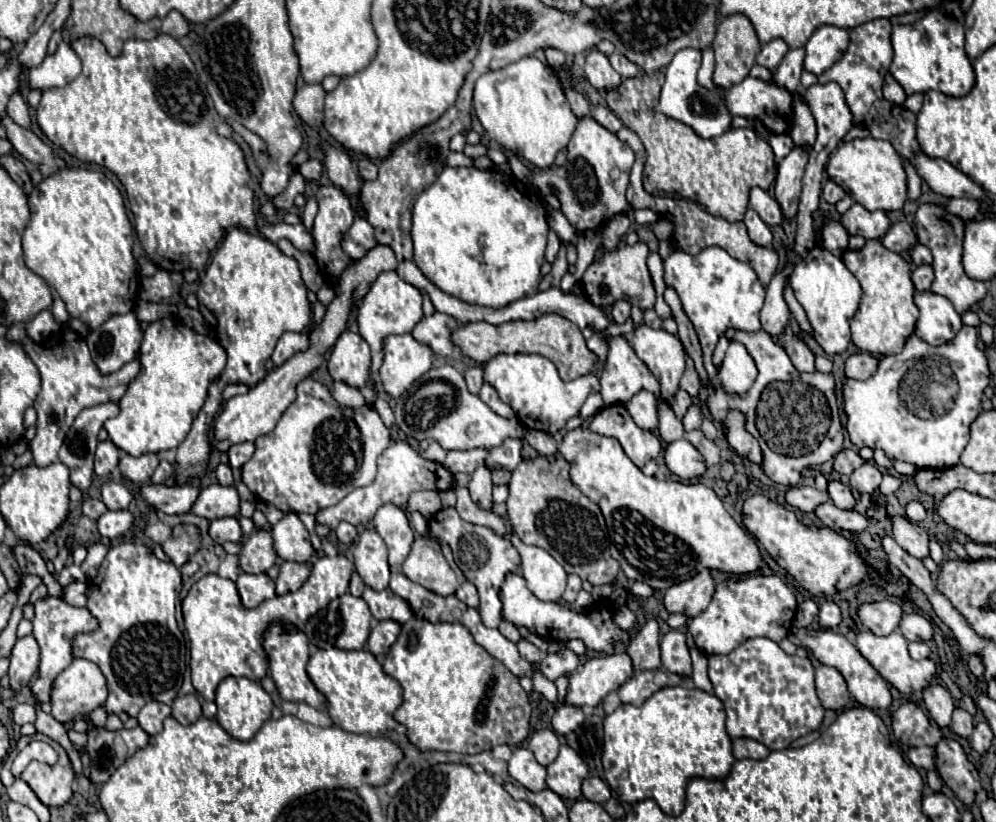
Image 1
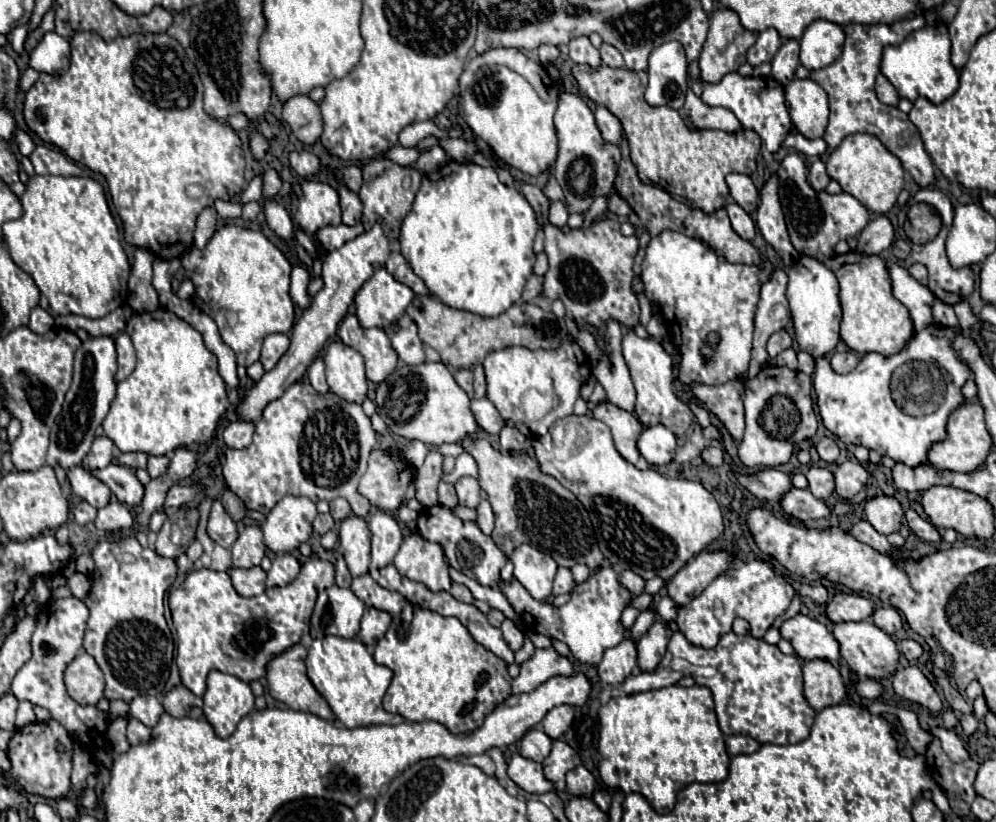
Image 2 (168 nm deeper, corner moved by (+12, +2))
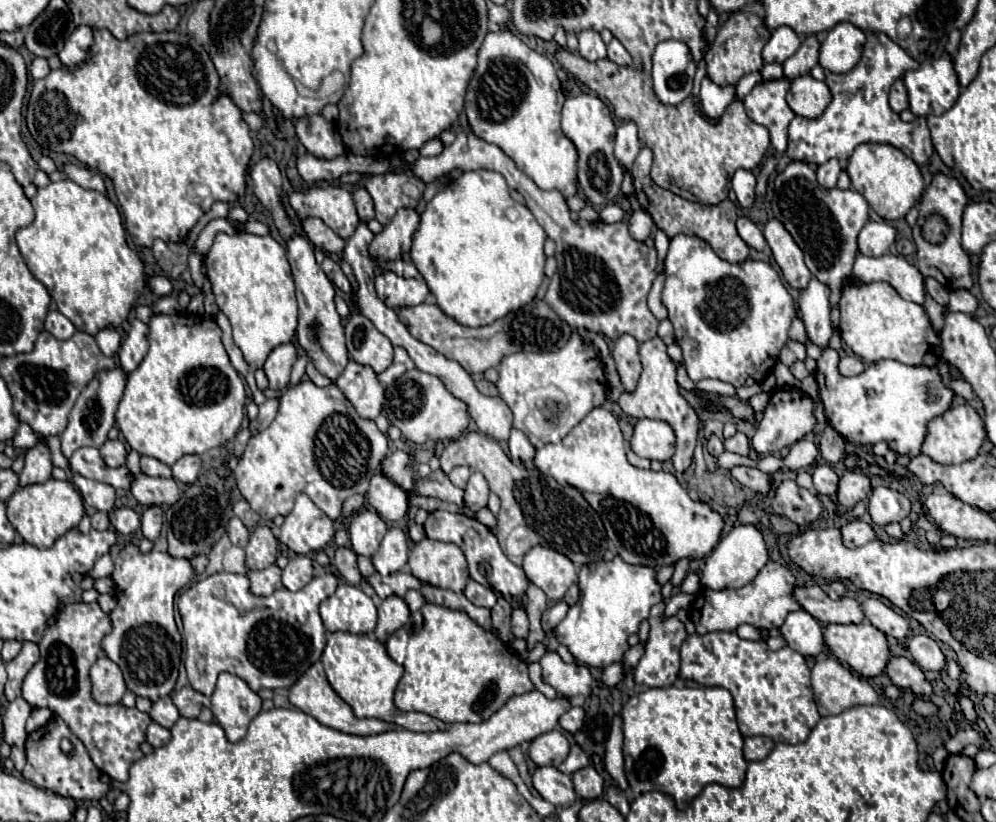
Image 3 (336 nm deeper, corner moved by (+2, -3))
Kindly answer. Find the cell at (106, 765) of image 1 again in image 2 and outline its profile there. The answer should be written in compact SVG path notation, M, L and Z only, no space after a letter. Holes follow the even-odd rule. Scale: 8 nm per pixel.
M129 718L129 726L127 726L127 740L131 746L143 744L151 738L151 728L147 728L145 724L141 724L135 718Z

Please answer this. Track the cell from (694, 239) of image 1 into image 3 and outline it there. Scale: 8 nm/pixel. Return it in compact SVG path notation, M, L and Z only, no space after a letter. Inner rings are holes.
M643 147L639 157L635 159L633 167L631 167L631 175L633 175L633 183L635 183L635 191L637 191L637 199L641 201L641 207L653 217L655 225L667 233L667 237L671 239L673 235L697 235L699 239L705 239L721 259L729 261L729 263L741 263L749 257L749 247L745 245L745 241L739 237L737 229L735 229L735 221L737 221L737 213L735 213L735 205L725 199L719 205L701 205L701 203L691 203L671 191L665 191L661 187L657 187L651 177L649 177L649 167L653 161L653 153Z

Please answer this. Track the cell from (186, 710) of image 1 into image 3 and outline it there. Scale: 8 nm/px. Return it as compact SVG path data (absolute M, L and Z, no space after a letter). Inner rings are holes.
M185 685L181 691L173 695L173 703L179 709L181 717L199 717L199 711L203 707L210 708L210 698L195 691L191 685Z

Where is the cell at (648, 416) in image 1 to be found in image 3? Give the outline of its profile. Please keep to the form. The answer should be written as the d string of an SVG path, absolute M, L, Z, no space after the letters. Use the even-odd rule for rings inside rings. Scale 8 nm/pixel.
M621 335L613 347L613 359L617 363L617 371L625 391L633 391L641 375L641 361L639 361L635 337Z

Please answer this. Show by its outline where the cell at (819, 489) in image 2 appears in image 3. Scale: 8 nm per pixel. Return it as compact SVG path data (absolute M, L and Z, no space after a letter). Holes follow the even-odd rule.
M817 465L815 471L813 471L813 483L815 483L815 491L817 493L833 497L835 491L837 491L839 477L831 469L831 465Z

